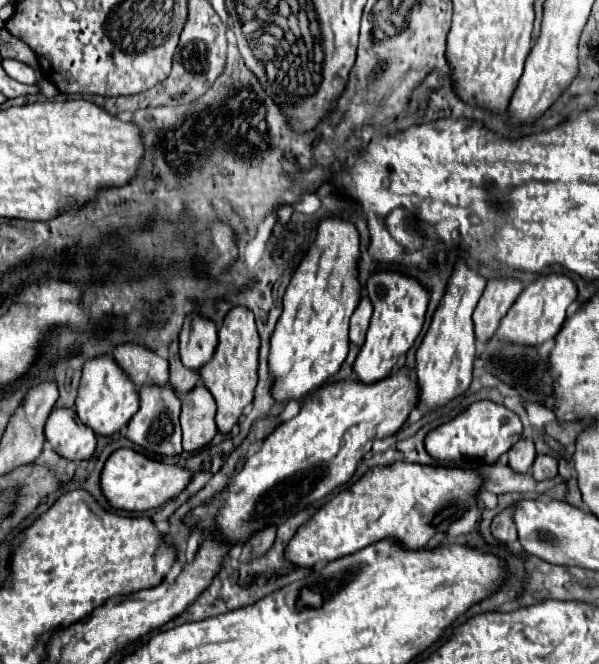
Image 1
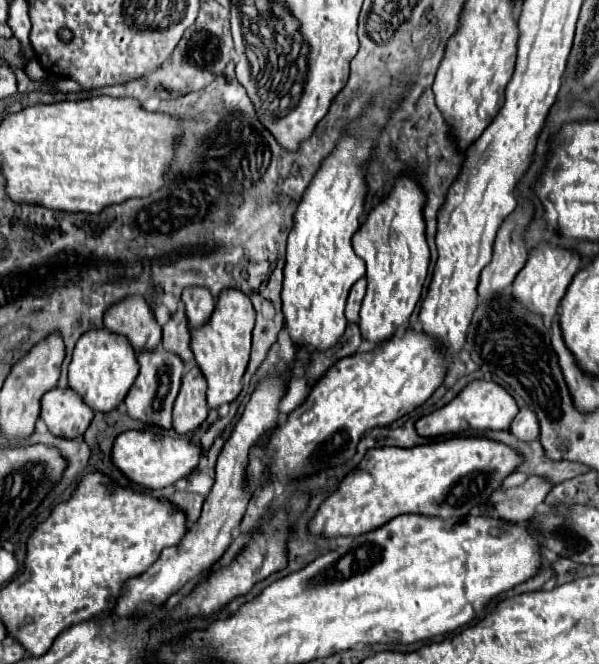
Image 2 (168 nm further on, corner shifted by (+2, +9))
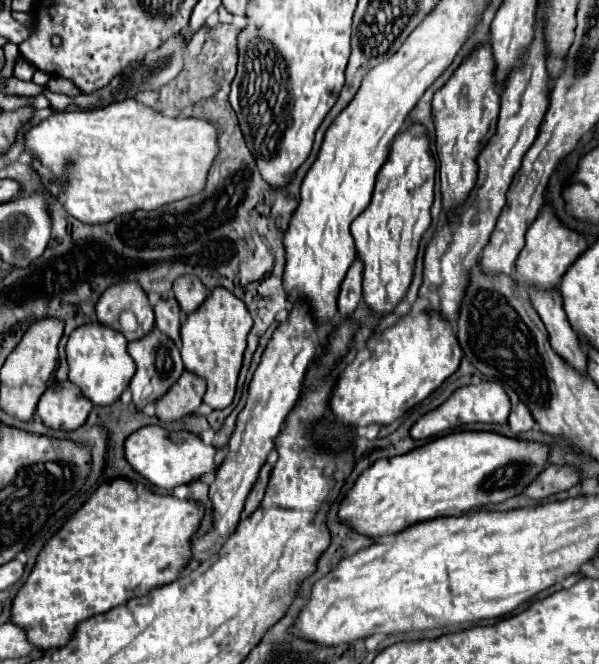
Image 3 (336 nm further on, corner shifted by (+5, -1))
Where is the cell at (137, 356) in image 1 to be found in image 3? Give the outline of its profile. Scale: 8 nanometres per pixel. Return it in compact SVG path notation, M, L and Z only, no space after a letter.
M136 282L108 288L96 304L96 316L100 324L122 332L128 342L140 340L154 330L154 310Z

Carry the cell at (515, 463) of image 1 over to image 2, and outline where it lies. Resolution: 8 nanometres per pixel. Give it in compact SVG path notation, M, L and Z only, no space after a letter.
M521 408L511 424L511 434L515 434L519 440L525 440L525 442L539 438L537 416L529 408Z

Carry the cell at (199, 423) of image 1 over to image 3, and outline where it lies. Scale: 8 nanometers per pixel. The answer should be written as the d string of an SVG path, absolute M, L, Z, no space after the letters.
M184 370L174 388L170 388L170 392L158 400L156 416L162 422L178 422L190 414L196 414L202 404L204 390L204 380Z

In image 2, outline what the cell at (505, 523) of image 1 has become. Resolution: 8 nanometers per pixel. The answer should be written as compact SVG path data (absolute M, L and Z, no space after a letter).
M529 476L521 486L509 488L507 498L495 504L499 518L507 522L527 522L535 514L535 506L545 500L553 484L541 476Z

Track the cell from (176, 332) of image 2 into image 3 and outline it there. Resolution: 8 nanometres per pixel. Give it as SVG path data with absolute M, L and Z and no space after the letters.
M160 300L158 306L154 308L156 312L156 326L172 340L180 340L180 306L176 300Z

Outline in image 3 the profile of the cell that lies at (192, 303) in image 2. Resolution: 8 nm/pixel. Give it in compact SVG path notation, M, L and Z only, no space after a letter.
M182 276L174 282L174 296L184 316L188 316L206 300L206 288L196 276Z

